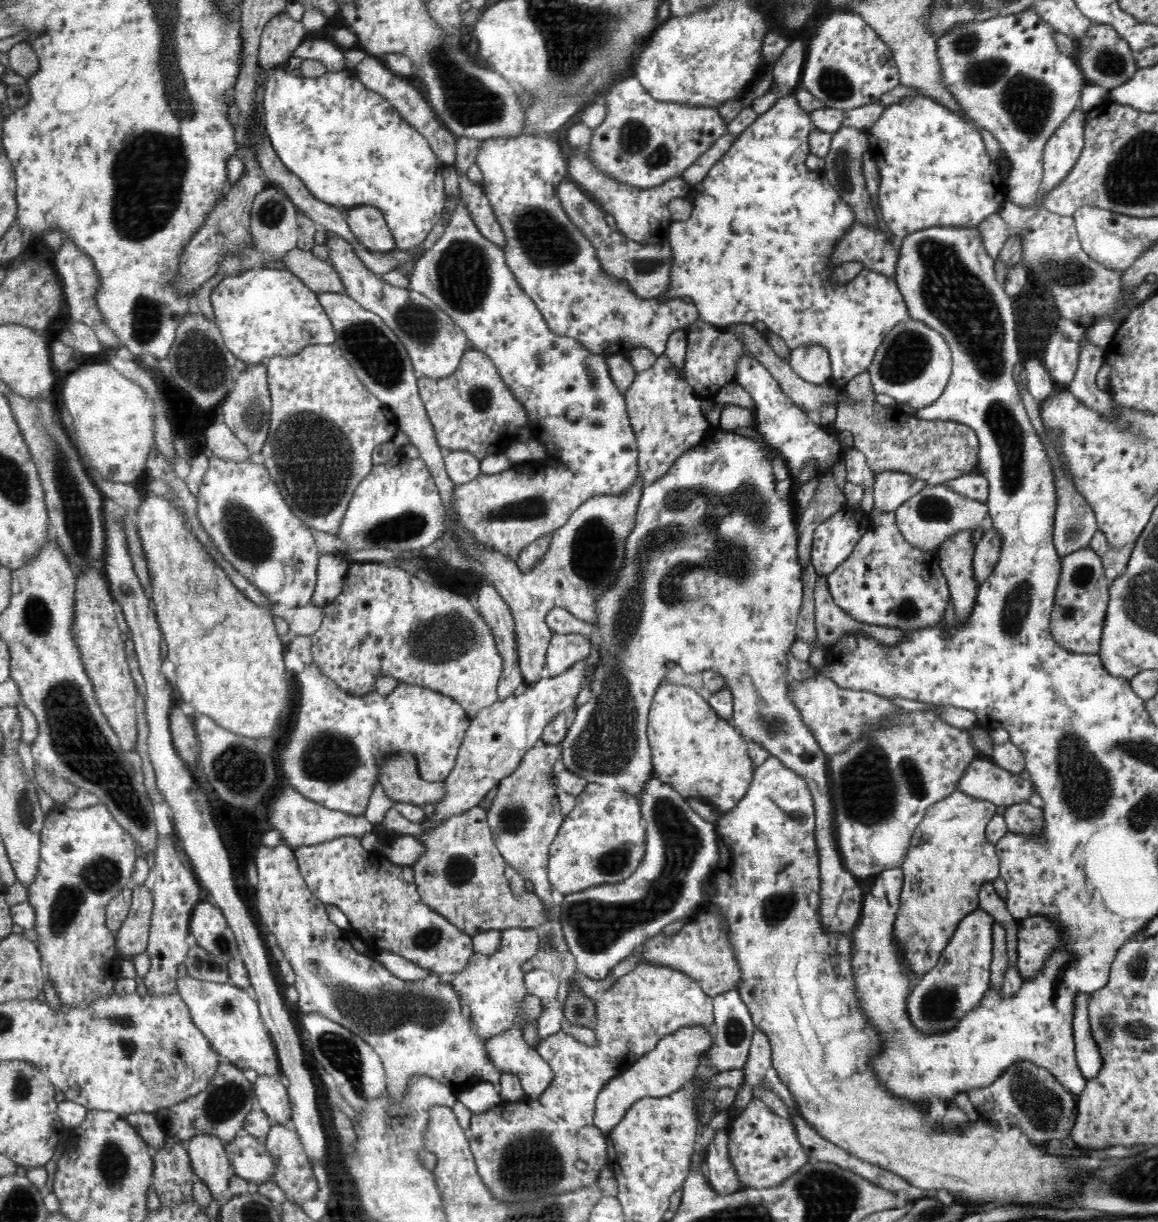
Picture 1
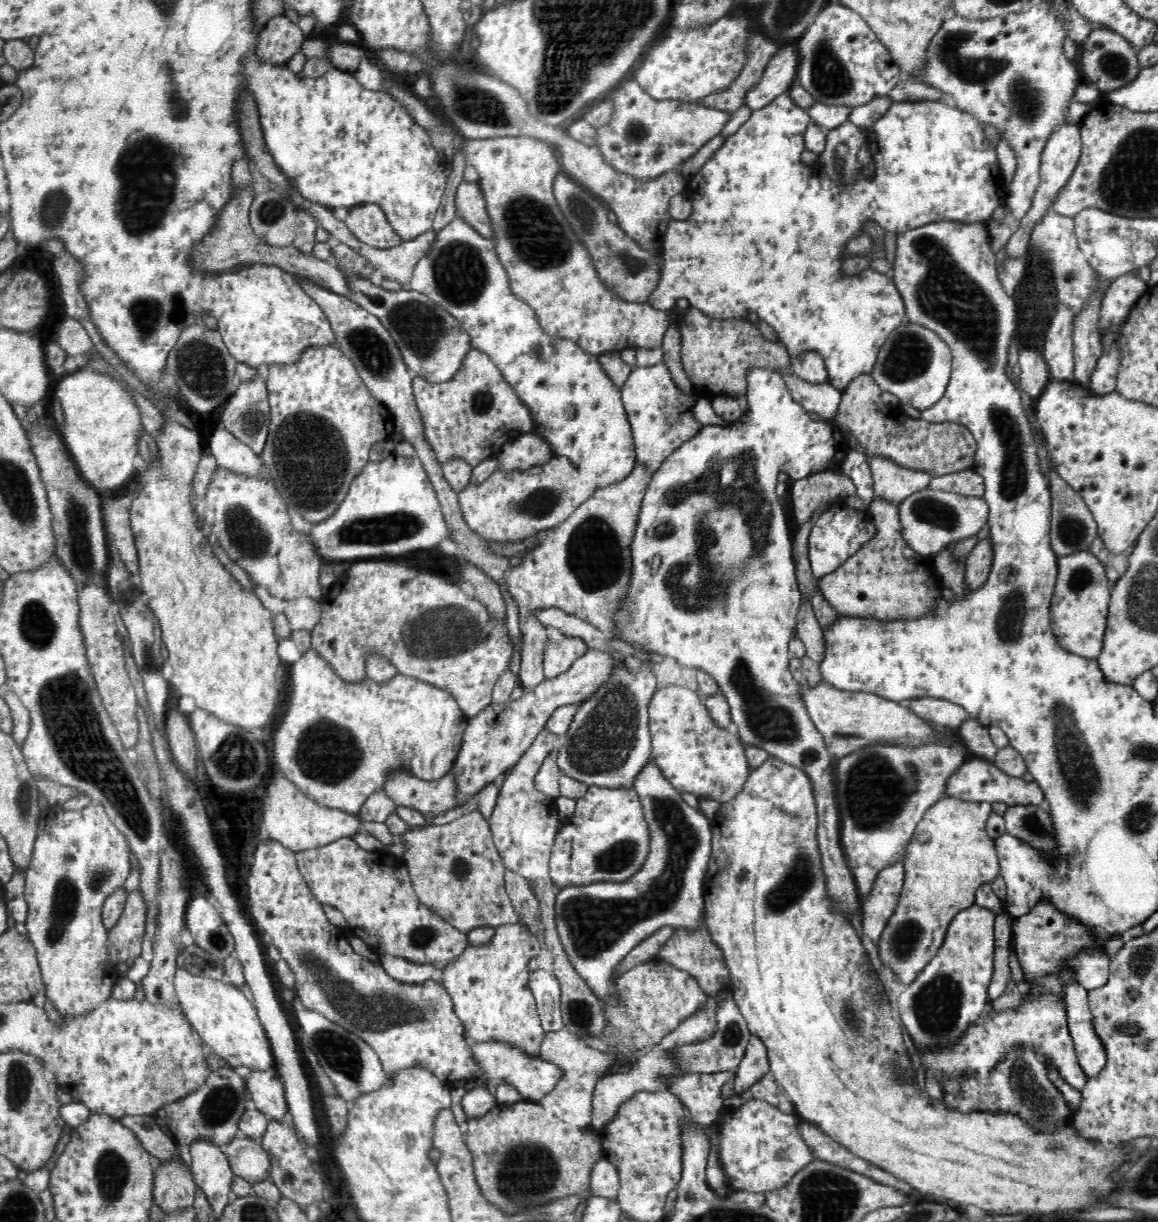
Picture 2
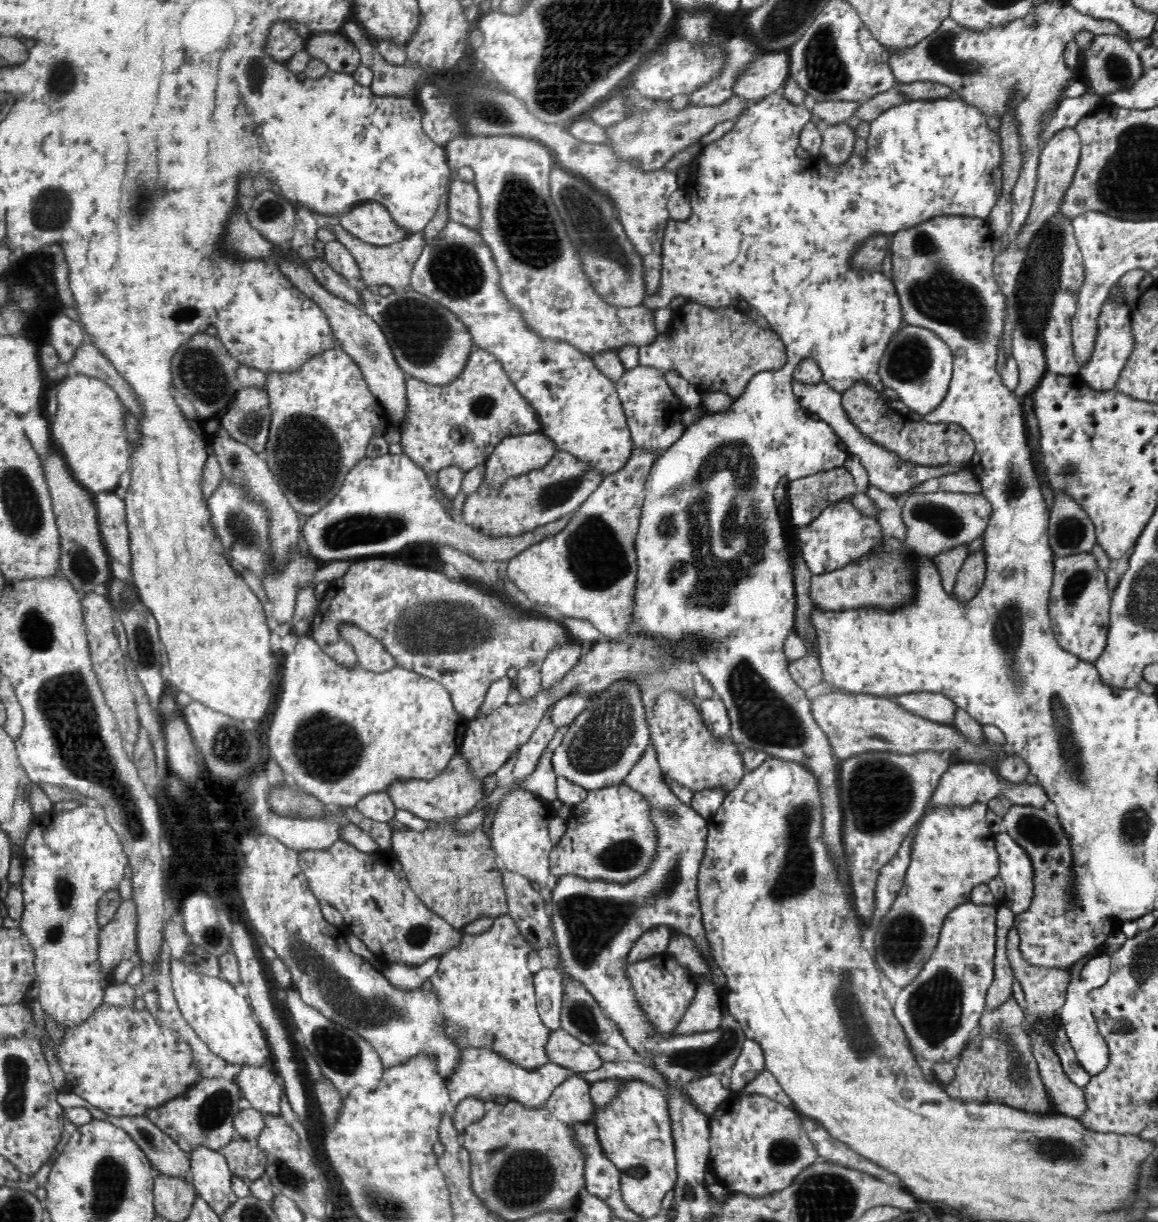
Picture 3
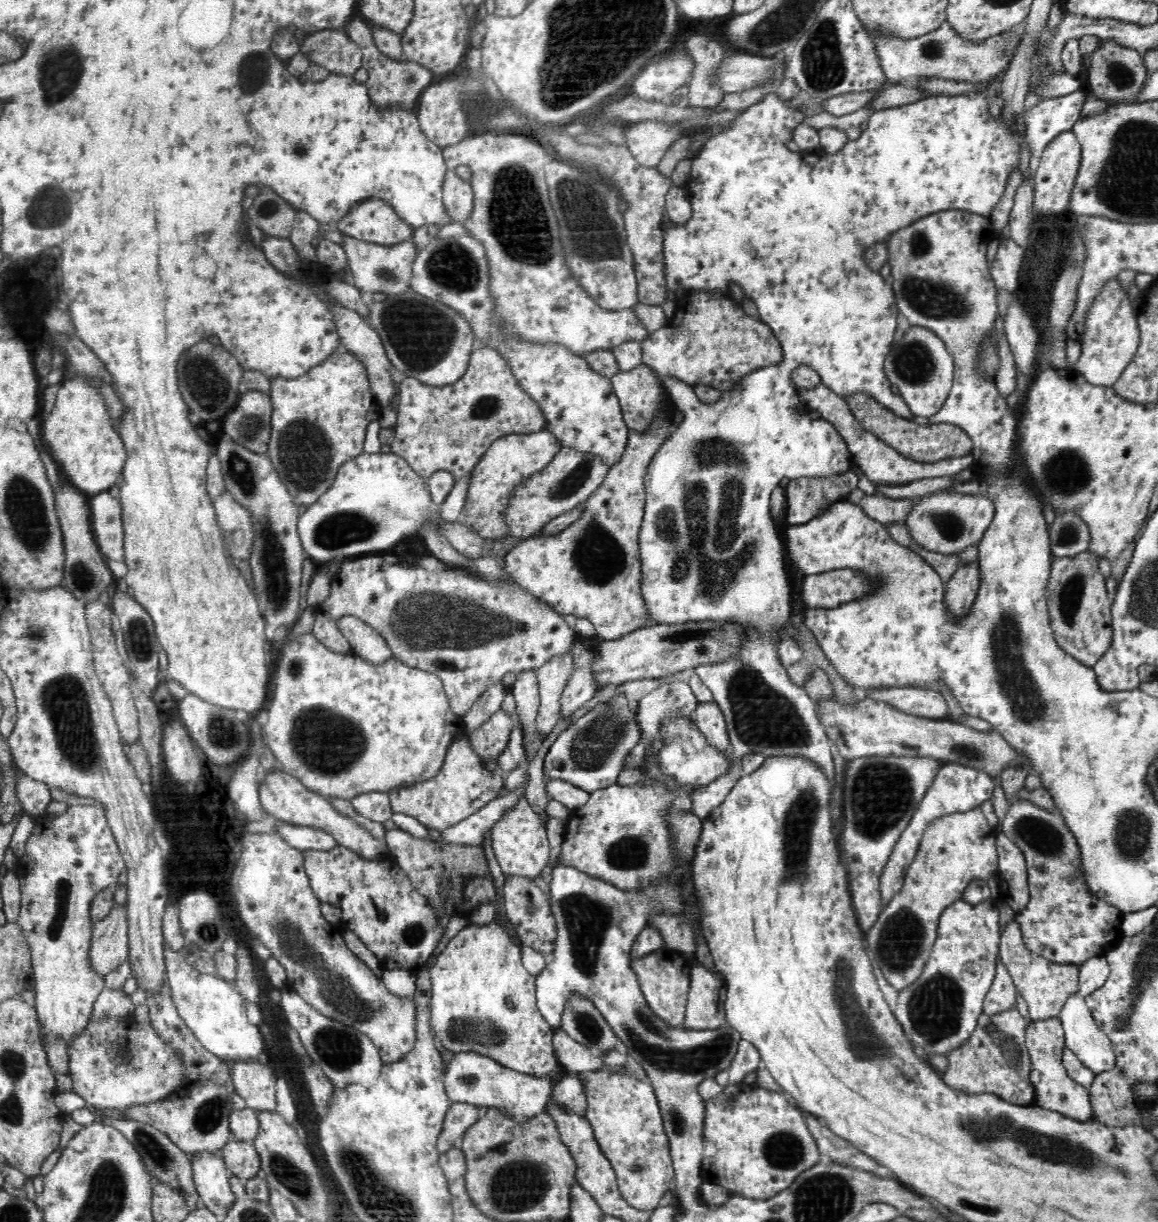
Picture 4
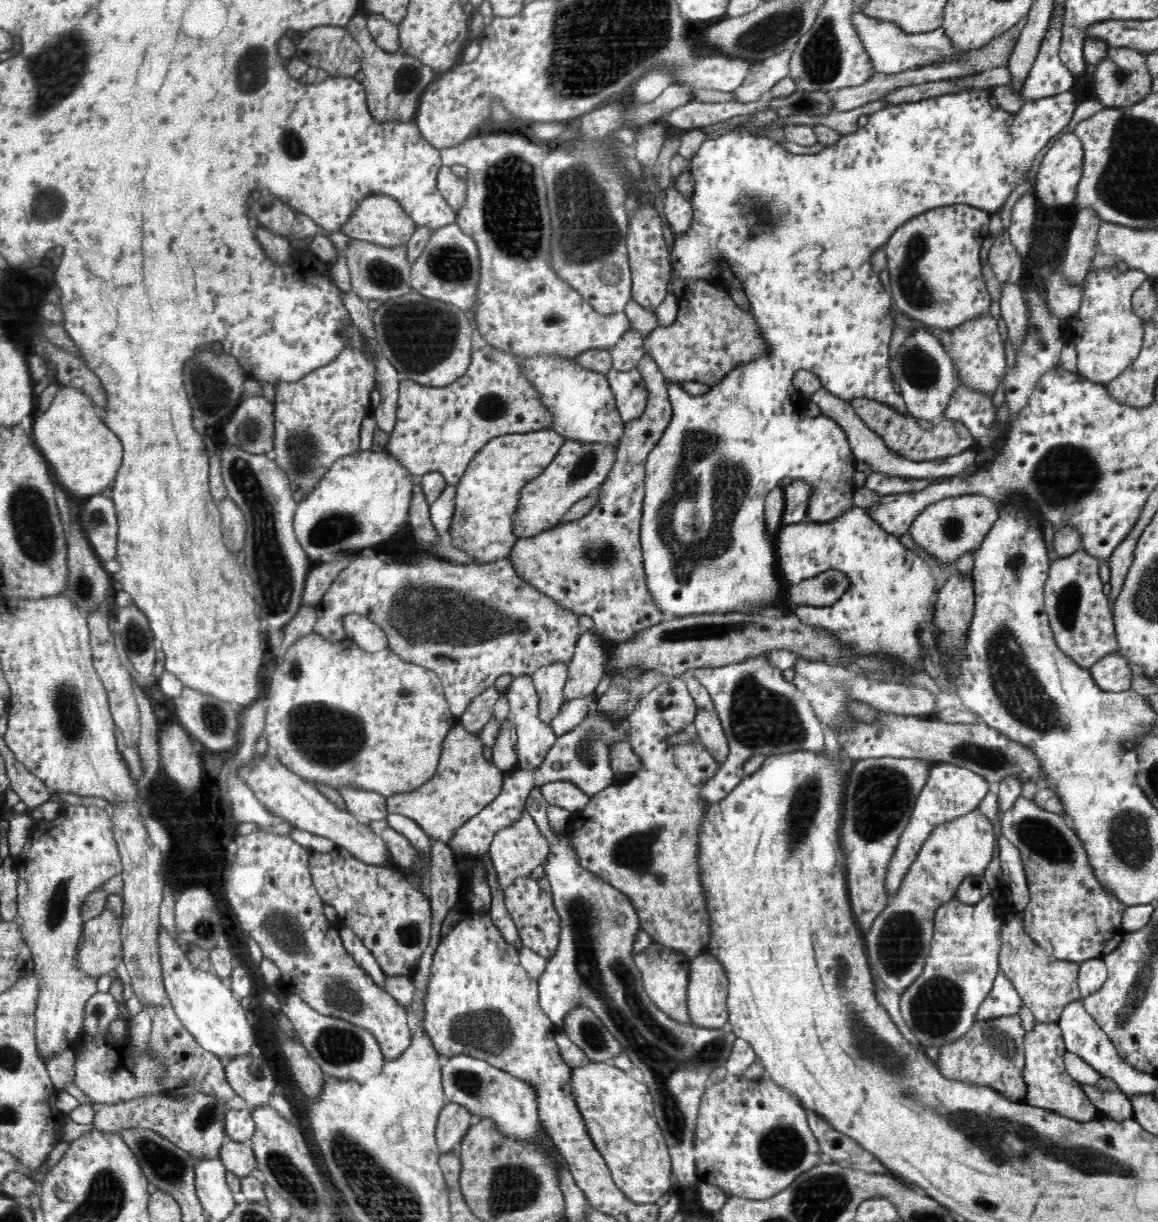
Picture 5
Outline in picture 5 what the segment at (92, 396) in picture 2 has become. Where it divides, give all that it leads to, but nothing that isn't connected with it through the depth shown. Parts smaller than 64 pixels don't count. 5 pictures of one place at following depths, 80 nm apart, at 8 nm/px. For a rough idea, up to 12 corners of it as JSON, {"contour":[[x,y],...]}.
{"contour":[[62,386],[33,442],[68,497],[100,494],[122,441]]}

